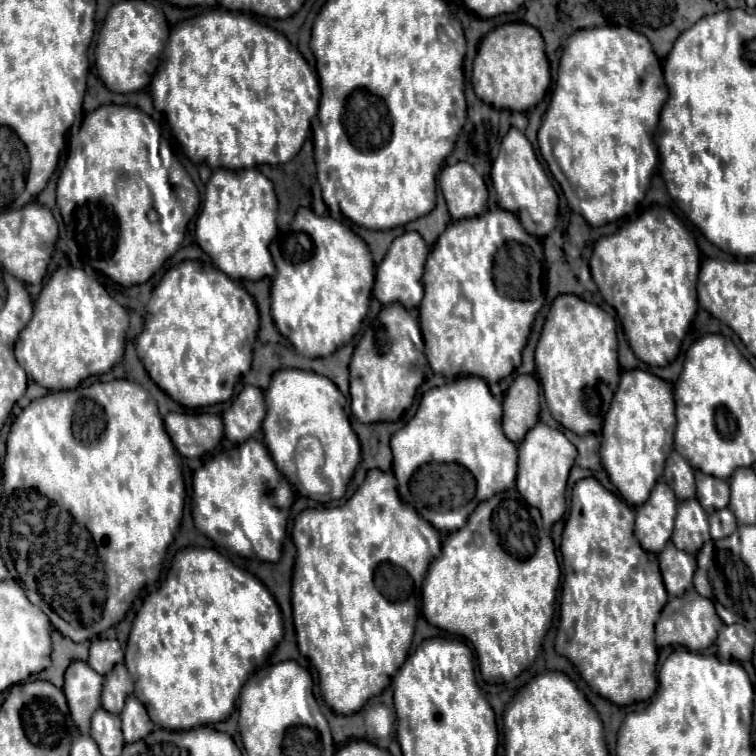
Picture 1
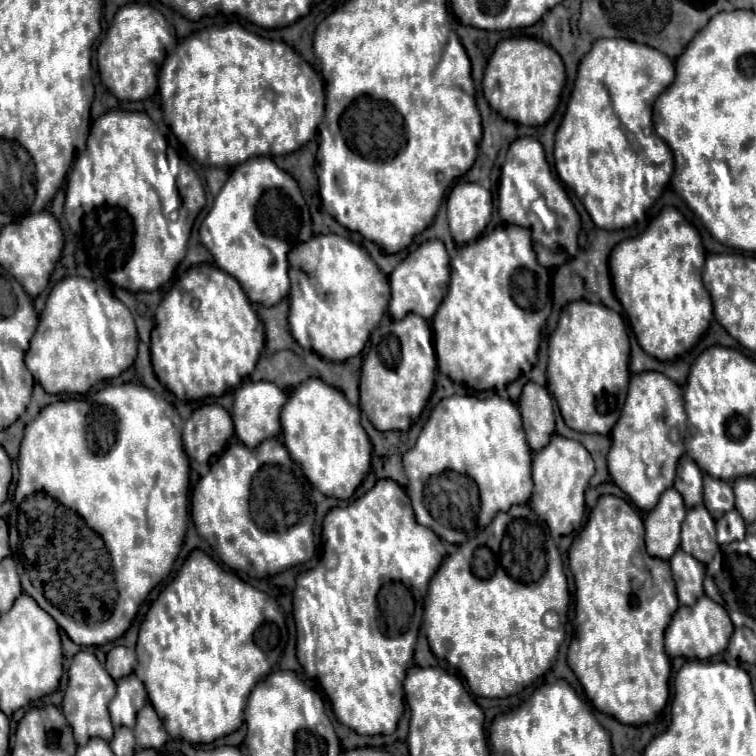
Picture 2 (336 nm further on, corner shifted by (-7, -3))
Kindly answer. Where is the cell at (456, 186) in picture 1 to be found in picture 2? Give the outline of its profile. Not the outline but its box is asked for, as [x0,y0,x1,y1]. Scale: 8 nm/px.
[447,182,491,244]

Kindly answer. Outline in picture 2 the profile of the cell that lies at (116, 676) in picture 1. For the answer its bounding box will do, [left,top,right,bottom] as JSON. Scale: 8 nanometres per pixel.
[109,674,147,726]

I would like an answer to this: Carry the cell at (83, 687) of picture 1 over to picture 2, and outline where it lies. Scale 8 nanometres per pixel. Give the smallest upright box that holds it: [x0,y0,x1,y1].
[61,650,115,746]

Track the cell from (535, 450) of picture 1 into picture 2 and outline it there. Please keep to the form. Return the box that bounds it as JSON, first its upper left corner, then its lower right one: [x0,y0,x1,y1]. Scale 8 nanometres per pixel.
[529,434,595,538]

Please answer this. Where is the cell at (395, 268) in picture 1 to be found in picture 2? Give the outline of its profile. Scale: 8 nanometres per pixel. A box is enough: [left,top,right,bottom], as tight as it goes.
[388,240,449,320]

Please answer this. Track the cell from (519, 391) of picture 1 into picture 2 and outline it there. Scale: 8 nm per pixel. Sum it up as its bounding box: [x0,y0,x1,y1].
[519,382,555,452]

